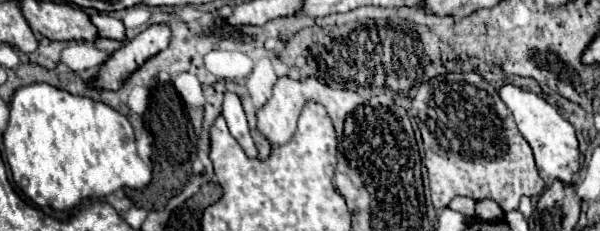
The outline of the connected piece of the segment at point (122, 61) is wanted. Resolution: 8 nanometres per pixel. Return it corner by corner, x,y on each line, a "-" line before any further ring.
168,24
148,26
134,40
114,50
100,66
98,76
94,80
88,80
88,84
98,90
120,90
128,82
132,72
136,72
148,58
156,56
168,46
170,36
172,32

